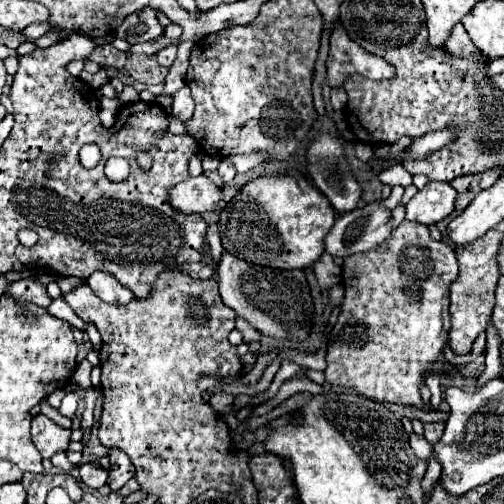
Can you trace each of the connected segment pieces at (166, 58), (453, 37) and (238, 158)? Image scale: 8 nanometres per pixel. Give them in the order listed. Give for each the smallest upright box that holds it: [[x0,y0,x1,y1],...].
[[156,45,176,67],[444,23,478,57],[230,151,264,173]]

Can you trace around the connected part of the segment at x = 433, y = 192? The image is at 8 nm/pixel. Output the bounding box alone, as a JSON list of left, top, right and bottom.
[406,181,456,225]

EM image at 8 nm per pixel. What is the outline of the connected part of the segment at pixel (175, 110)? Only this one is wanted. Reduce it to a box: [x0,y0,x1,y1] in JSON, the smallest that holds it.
[170,85,194,121]

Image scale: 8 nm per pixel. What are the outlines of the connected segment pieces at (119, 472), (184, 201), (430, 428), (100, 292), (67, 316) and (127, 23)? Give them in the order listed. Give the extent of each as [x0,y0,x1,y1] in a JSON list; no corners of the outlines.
[[108,449,134,493],[168,175,222,215],[424,421,444,443],[86,273,134,305],[48,297,87,332],[114,9,160,45]]

